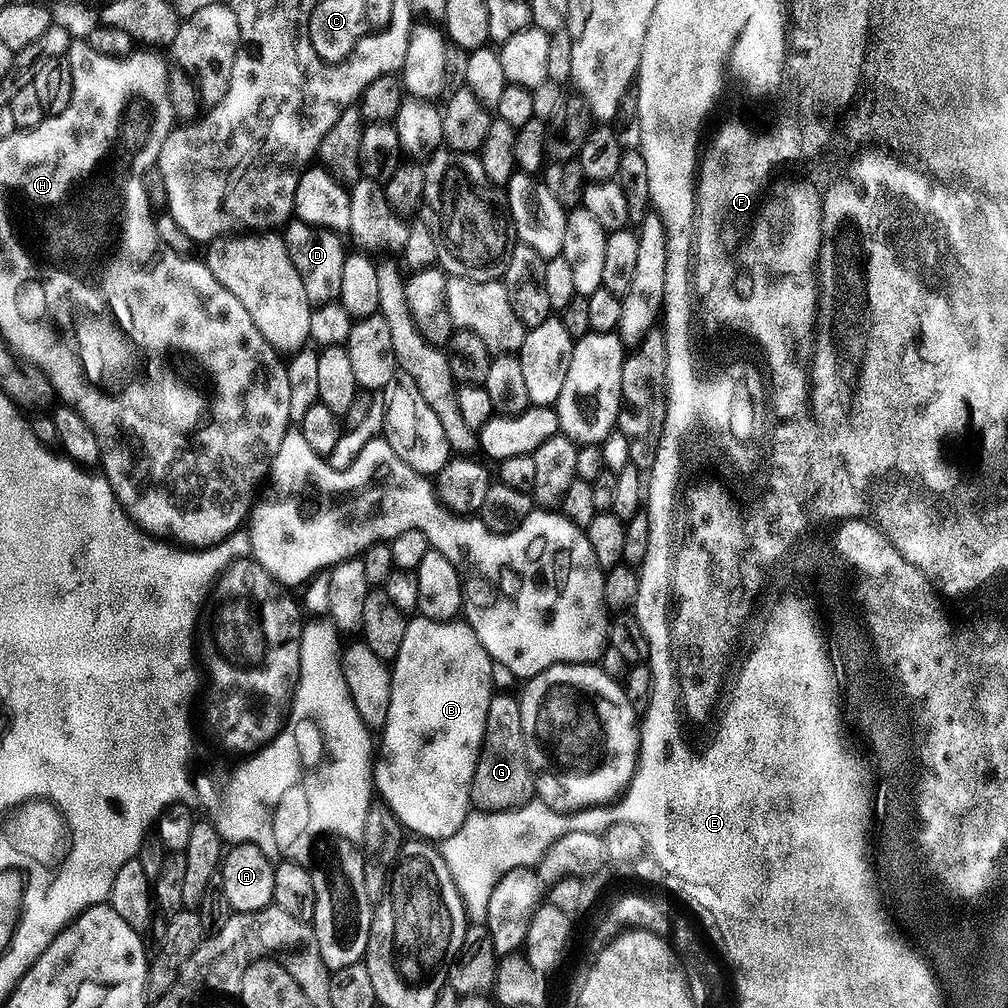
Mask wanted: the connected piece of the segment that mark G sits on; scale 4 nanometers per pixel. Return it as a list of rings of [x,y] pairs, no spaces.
[[[512,694],[493,695],[490,708],[486,710],[486,726],[484,727],[484,741],[480,747],[480,757],[474,770],[472,779],[471,807],[481,812],[509,812],[512,808],[521,808],[534,796],[534,773],[528,767],[528,755],[524,749],[524,735],[522,734],[522,714],[520,702]]]

